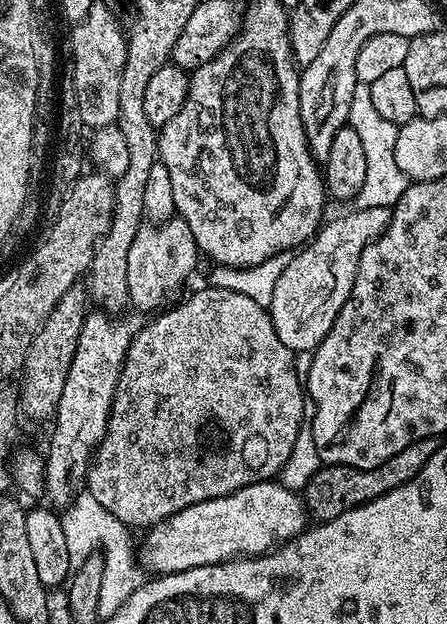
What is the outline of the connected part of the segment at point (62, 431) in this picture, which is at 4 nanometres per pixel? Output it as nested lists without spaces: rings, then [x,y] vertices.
[[[108,313],[100,314],[104,315],[85,314],[76,352],[62,385],[62,397],[54,412],[52,440],[43,456],[43,494],[49,499],[47,502],[56,509],[70,506],[85,486],[88,467],[108,428],[108,418],[112,412],[124,358],[130,349],[132,338],[140,332],[142,326],[141,316],[136,313],[132,313],[129,319],[120,319],[124,317],[113,317]]]

